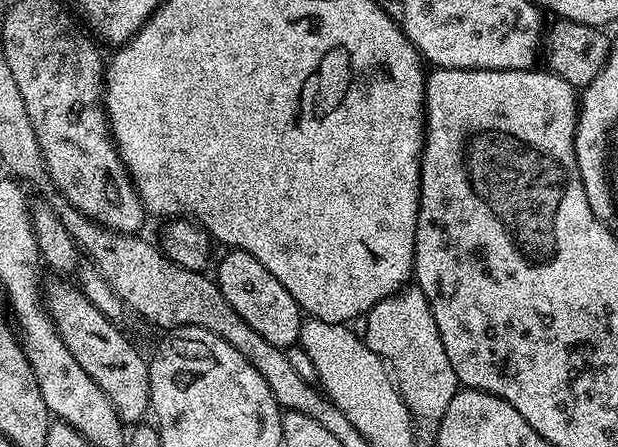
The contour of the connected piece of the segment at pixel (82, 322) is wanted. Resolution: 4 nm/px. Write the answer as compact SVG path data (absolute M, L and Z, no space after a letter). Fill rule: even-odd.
M73 280L58 281L52 282L47 289L45 286L41 295L60 339L64 339L64 347L68 347L76 363L84 367L88 379L108 395L112 407L116 407L116 415L120 415L127 426L137 426L150 409L150 366L147 358L138 354L137 347L118 330L121 328L115 322L96 311Z

